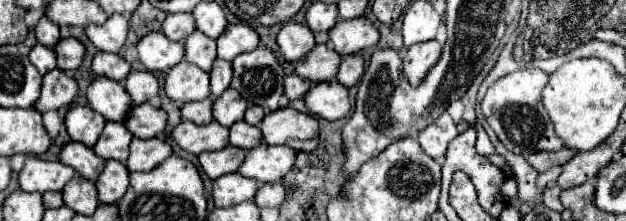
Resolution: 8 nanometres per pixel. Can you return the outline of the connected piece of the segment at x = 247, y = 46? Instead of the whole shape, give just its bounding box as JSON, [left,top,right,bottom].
[216,22,258,60]

